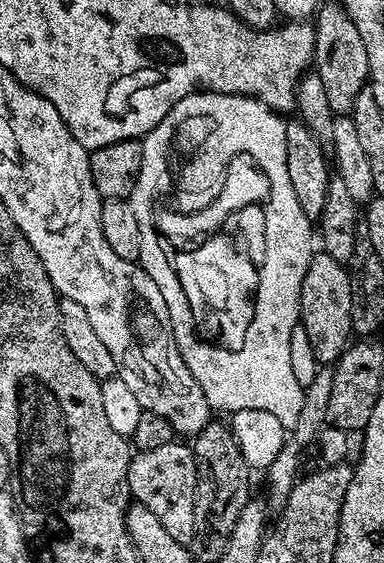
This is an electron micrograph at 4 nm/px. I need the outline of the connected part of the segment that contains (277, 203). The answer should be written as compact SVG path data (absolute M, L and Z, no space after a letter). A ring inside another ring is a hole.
M196 94L193 96L186 96L181 98L181 102L177 102L173 106L173 110L169 110L169 114L165 114L165 118L158 126L153 129L152 132L147 133L141 140L143 146L143 157L141 158L141 170L139 171L139 177L137 178L137 186L133 190L133 194L129 197L131 205L133 206L133 214L137 214L137 226L141 226L141 254L138 258L138 263L143 268L144 272L149 274L149 278L153 278L153 282L157 282L157 286L161 290L161 295L165 298L166 306L169 310L169 318L173 321L173 334L175 335L175 341L177 346L187 346L187 348L197 348L193 352L187 352L183 356L183 361L188 370L193 374L193 378L201 386L201 390L205 394L205 398L209 402L209 406L216 412L227 412L226 414L233 414L237 410L269 410L277 418L281 418L284 428L290 430L294 428L295 423L301 418L301 410L303 409L303 393L305 391L304 385L299 385L299 380L295 377L295 360L291 357L291 339L294 338L295 332L297 336L297 325L300 323L299 319L299 299L301 298L301 286L305 282L305 274L309 270L311 265L311 257L313 255L313 249L311 249L311 228L313 228L312 221L307 219L304 210L301 210L301 205L298 202L298 198L293 190L293 182L289 180L289 169L286 165L286 123L284 117L278 112L273 112L269 106L265 106L259 100L253 96L221 96L218 94ZM187 128L197 128L195 132L197 134L205 134L205 128L207 128L207 136L203 138L197 138L197 140L189 140L191 138L191 132ZM179 264L193 264L195 266L195 272L191 270L191 282L195 278L205 278L207 280L207 304L215 302L215 304L223 304L223 312L225 312L225 302L229 302L229 292L233 294L233 288L231 288L231 270L229 268L235 268L235 284L243 284L239 288L239 292L247 294L251 292L249 282L239 282L239 268L257 268L261 270L261 276L257 280L251 280L253 282L259 282L263 284L263 292L261 292L261 314L265 312L267 314L267 320L273 322L273 336L249 336L247 338L247 344L249 348L243 348L243 352L221 352L219 348L207 348L207 346L197 346L197 340L191 340L189 336L189 308L187 308L187 302L183 298L183 292L171 272L171 268L177 268ZM217 274L225 274L229 276L229 292L225 294L225 280L221 280Z

